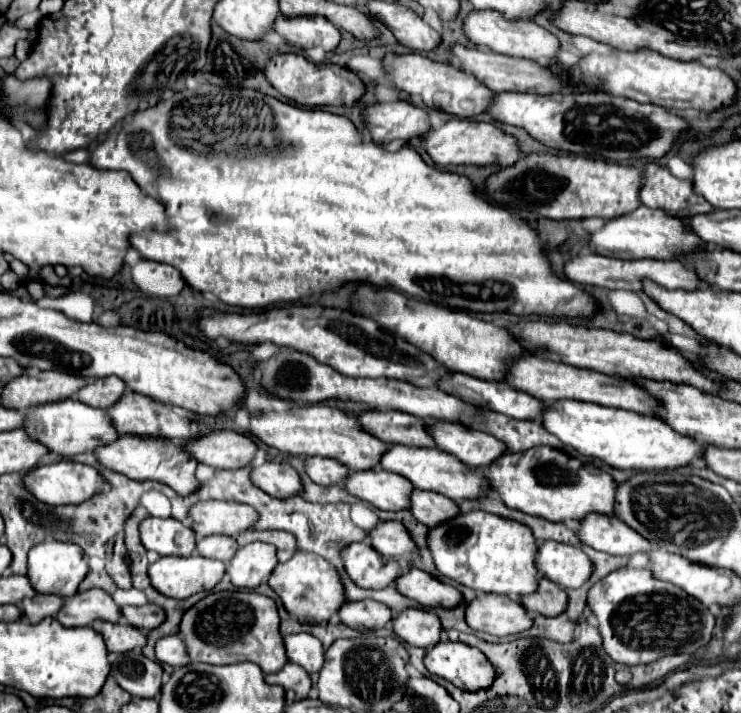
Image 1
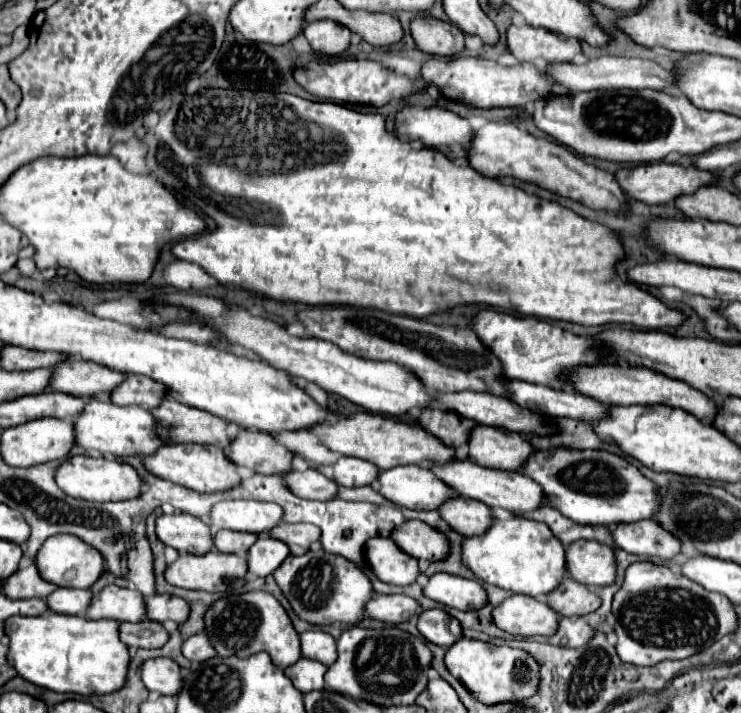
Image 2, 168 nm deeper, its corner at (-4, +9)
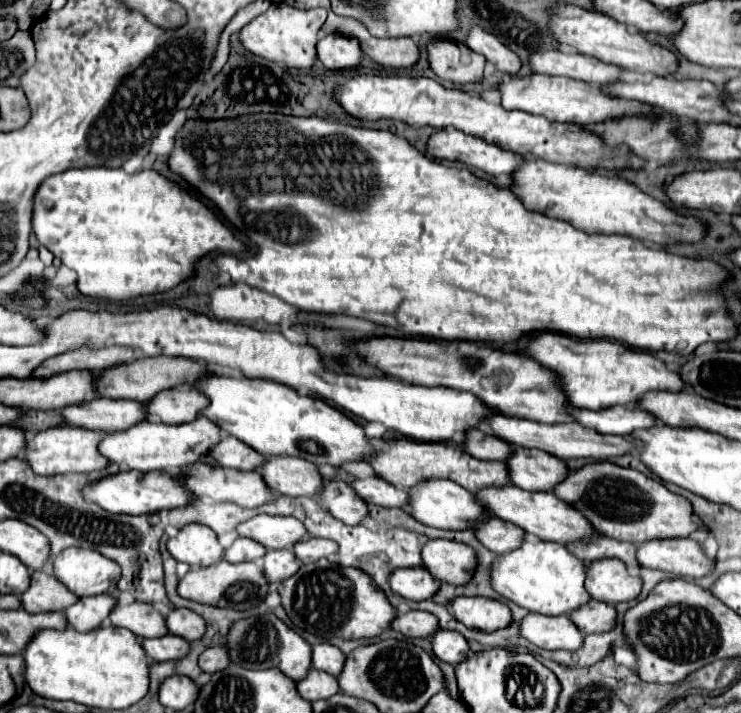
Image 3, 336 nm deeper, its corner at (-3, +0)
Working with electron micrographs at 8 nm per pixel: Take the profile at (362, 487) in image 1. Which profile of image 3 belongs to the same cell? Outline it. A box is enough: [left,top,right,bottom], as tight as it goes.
[407,481,485,529]

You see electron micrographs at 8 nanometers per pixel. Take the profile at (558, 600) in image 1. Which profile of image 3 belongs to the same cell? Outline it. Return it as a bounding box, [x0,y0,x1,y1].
[569,601,615,633]

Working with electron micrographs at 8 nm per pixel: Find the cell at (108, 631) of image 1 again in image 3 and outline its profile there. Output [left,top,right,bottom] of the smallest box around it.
[141,635,189,661]

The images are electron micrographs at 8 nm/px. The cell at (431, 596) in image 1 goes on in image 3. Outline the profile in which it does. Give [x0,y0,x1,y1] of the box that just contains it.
[449,597,511,631]

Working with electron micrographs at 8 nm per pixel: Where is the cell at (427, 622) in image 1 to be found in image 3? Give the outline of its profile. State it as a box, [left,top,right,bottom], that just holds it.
[431,629,469,665]

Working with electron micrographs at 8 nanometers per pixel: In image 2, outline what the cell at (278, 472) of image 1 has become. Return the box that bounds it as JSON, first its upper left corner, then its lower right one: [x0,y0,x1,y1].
[284,468,338,502]

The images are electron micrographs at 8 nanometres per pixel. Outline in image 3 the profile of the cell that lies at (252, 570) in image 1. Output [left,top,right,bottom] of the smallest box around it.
[263,549,299,583]

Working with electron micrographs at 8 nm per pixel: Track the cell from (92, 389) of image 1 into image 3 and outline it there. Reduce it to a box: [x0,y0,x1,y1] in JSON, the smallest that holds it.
[143,385,207,425]

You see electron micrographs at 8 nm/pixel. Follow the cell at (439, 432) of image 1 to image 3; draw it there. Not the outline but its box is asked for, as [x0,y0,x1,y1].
[505,447,567,491]

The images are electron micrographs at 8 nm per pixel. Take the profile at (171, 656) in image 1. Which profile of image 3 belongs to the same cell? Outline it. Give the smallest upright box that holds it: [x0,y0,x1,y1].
[199,647,229,673]

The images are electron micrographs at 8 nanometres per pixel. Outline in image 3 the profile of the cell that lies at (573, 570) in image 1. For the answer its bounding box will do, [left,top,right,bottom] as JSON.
[585,559,641,603]

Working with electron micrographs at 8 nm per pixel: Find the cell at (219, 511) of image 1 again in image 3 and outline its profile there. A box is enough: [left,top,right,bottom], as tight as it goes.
[237,515,305,549]

